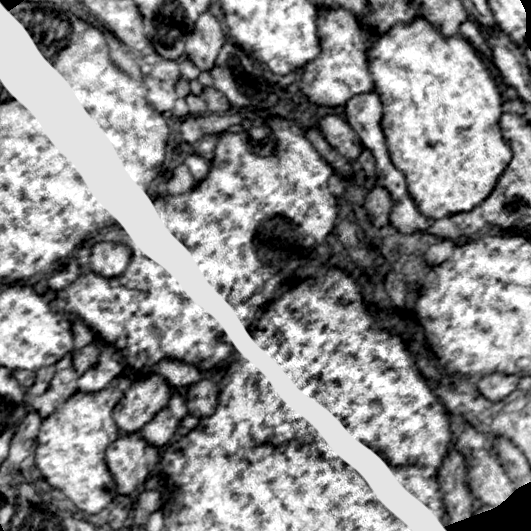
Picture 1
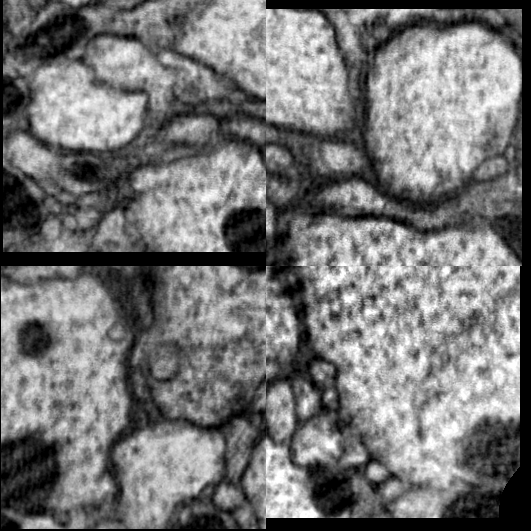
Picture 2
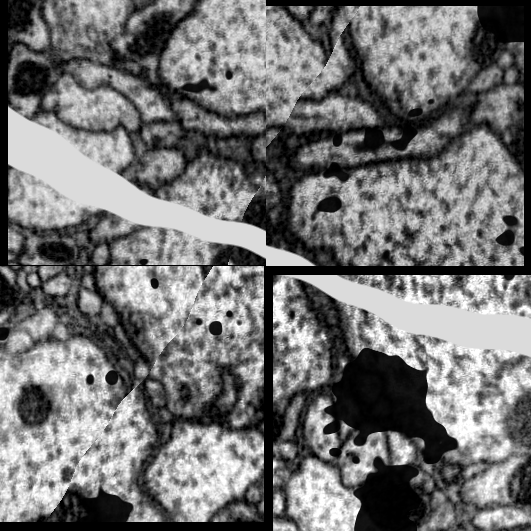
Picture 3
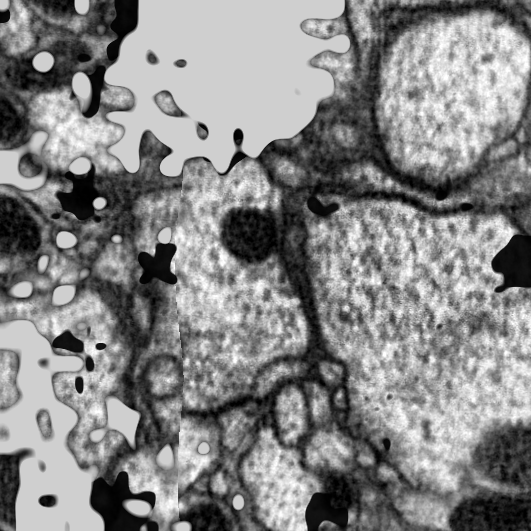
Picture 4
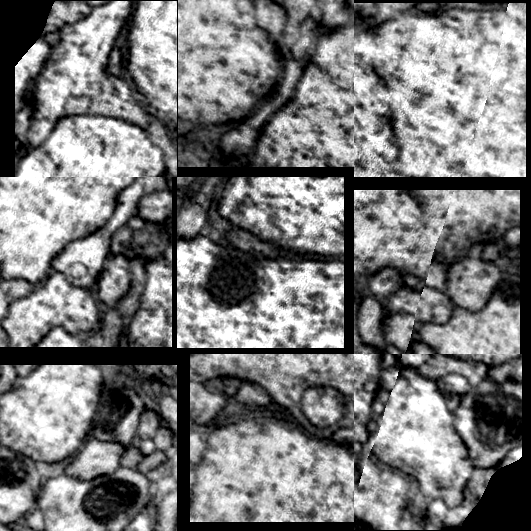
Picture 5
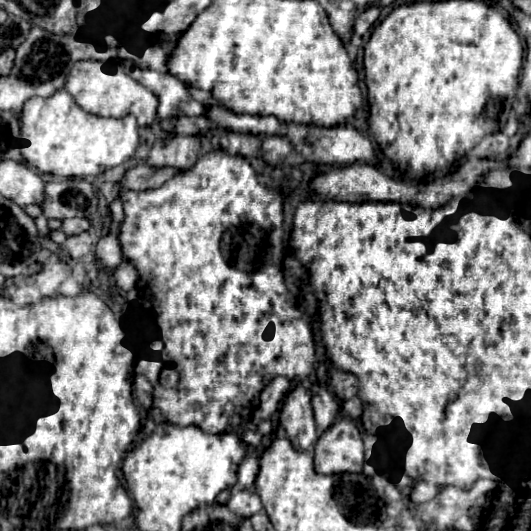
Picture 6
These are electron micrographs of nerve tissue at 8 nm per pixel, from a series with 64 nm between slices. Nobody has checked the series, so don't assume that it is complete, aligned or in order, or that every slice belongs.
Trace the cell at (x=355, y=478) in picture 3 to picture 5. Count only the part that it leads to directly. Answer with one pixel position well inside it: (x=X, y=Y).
(x=471, y=281)

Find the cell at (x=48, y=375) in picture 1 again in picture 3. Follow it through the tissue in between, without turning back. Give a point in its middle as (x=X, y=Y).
(x=284, y=529)

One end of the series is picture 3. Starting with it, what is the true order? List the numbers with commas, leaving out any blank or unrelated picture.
3, 6, 2, 4, 5, 1

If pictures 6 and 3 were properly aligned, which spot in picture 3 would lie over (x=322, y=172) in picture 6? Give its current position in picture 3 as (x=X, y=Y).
(x=317, y=142)

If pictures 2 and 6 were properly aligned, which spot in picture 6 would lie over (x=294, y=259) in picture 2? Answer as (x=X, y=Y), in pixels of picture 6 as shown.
(x=302, y=248)

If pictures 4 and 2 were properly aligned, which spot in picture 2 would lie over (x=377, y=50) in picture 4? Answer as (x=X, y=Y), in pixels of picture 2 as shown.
(x=365, y=71)

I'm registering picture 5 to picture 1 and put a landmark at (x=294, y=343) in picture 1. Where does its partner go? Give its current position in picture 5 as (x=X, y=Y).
(x=311, y=214)

